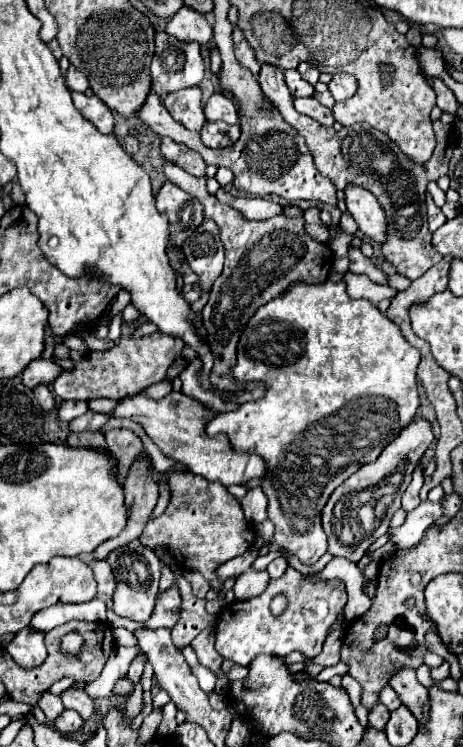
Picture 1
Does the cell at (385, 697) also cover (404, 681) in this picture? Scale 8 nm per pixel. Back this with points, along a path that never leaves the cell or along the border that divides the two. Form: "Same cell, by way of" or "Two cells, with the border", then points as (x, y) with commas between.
Two cells, with the border (389, 685), (393, 688), (393, 691), (396, 691), (396, 694), (398, 695), (398, 698), (400, 698), (400, 700), (402, 701), (403, 705)

